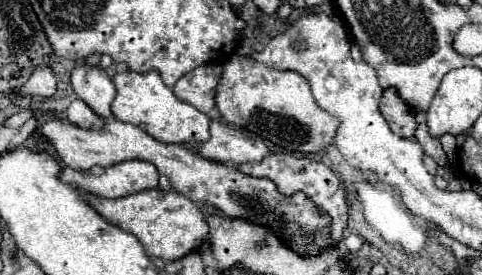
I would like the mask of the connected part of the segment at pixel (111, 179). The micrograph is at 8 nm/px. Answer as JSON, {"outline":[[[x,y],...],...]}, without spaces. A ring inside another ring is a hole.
{"outline":[[[127,160],[115,166],[109,166],[101,176],[85,176],[73,168],[63,168],[59,178],[67,184],[75,184],[79,190],[93,192],[101,198],[121,198],[141,190],[157,188],[159,172],[151,162]]]}

